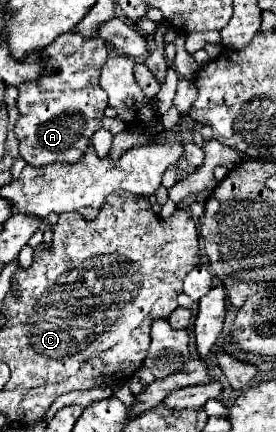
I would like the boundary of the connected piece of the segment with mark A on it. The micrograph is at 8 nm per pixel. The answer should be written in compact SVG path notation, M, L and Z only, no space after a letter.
M74 32L60 34L52 46L42 48L38 52L42 60L50 62L42 70L42 78L34 82L26 82L18 86L18 110L20 118L16 122L16 136L20 140L20 156L30 164L30 166L46 166L52 162L76 162L88 148L92 134L102 126L102 116L108 106L108 96L100 88L100 70L106 64L108 58L108 48L100 38L84 38Z

